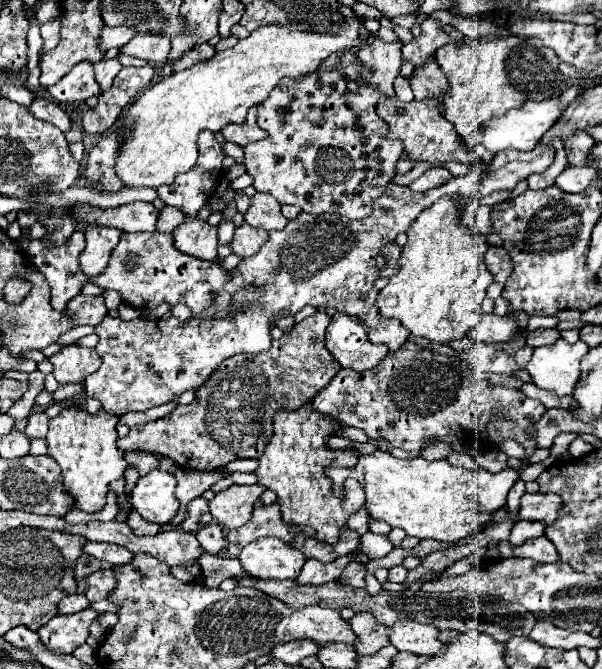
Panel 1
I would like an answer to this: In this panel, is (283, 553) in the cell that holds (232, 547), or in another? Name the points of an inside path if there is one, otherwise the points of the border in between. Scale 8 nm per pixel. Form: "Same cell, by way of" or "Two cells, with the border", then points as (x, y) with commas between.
Two cells, with the border (238, 558), (241, 550), (247, 544), (267, 536), (280, 538), (285, 542), (296, 544)

